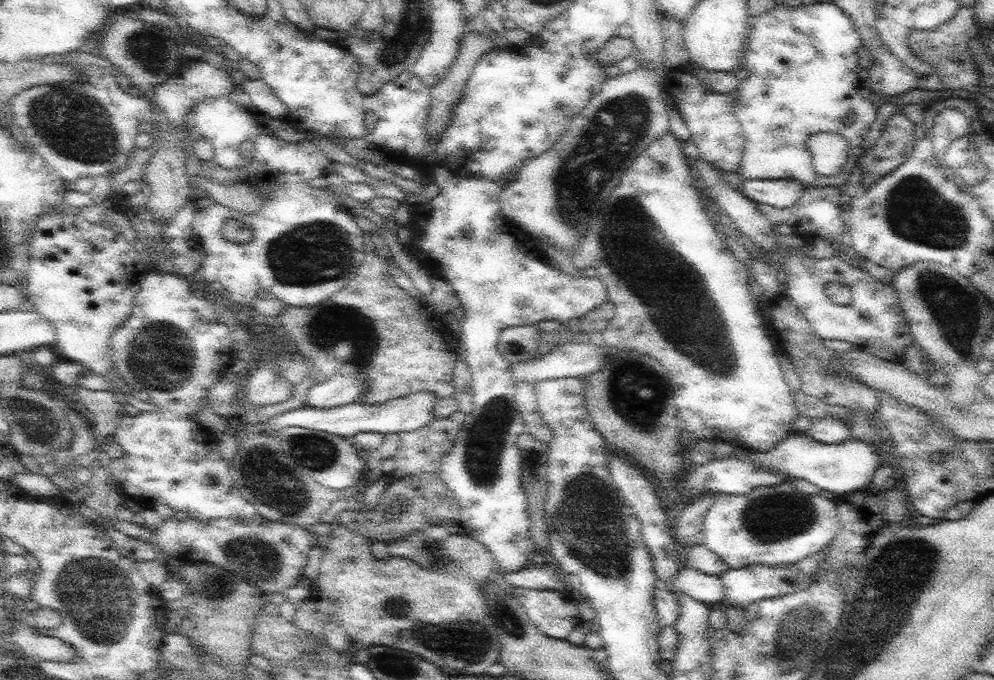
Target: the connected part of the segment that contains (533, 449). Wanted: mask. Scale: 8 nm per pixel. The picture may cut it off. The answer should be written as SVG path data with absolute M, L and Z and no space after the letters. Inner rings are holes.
M527 429L518 437L522 455L522 486L528 496L528 513L531 518L531 533L538 552L549 548L548 525L545 517L545 503L549 491L547 472L548 445Z

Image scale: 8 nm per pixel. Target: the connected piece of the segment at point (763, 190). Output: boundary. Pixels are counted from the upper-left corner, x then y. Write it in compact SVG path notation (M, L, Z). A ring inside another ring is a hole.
M745 180L739 191L750 200L776 208L790 208L802 196L805 186L799 180Z

